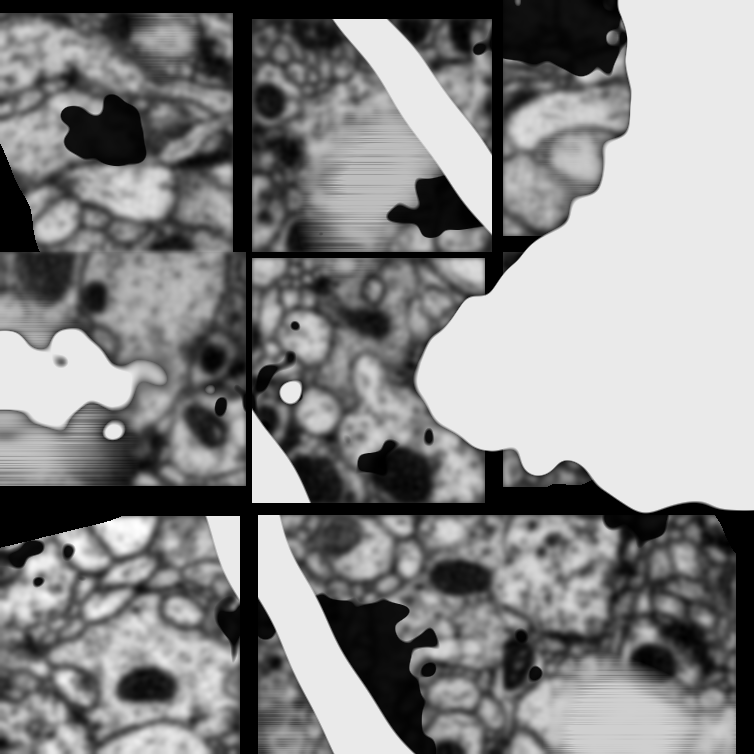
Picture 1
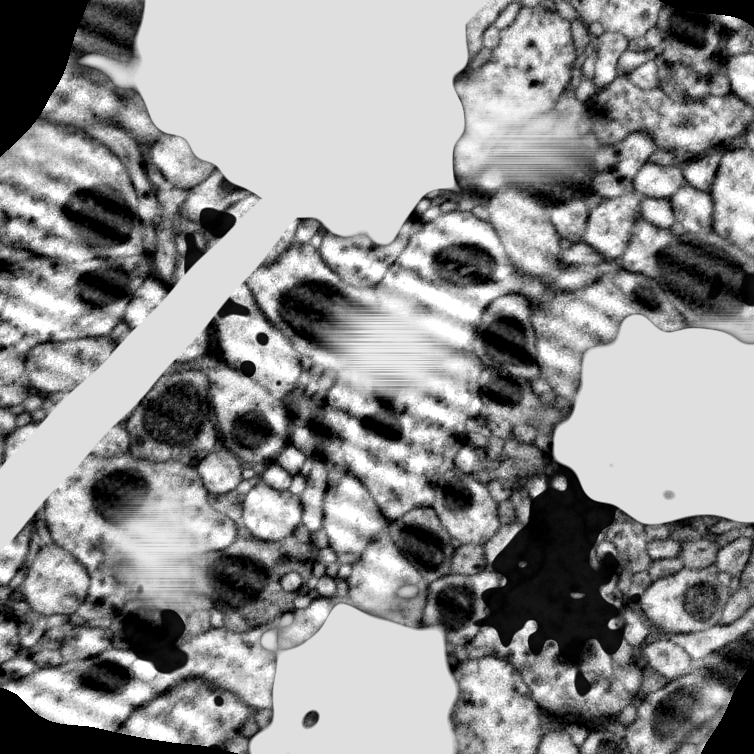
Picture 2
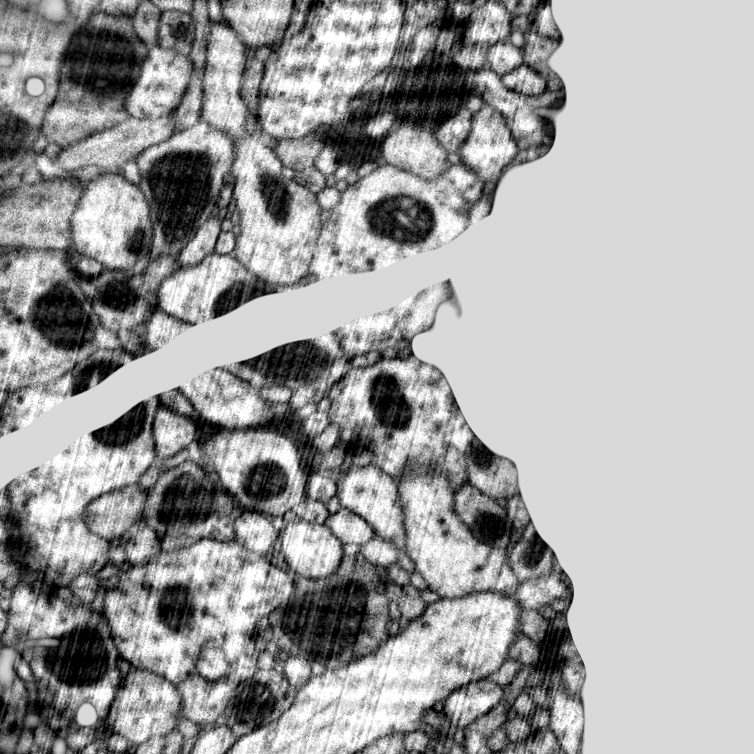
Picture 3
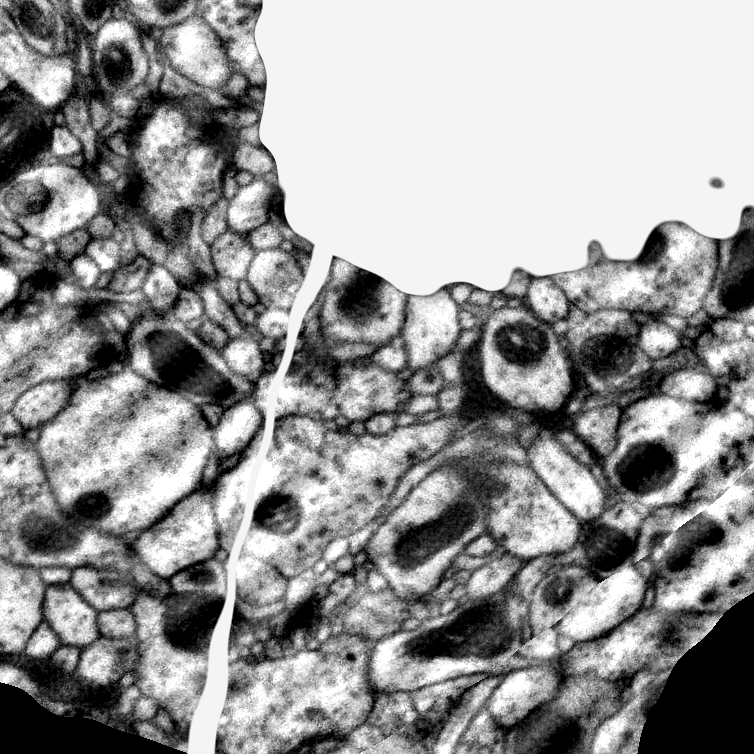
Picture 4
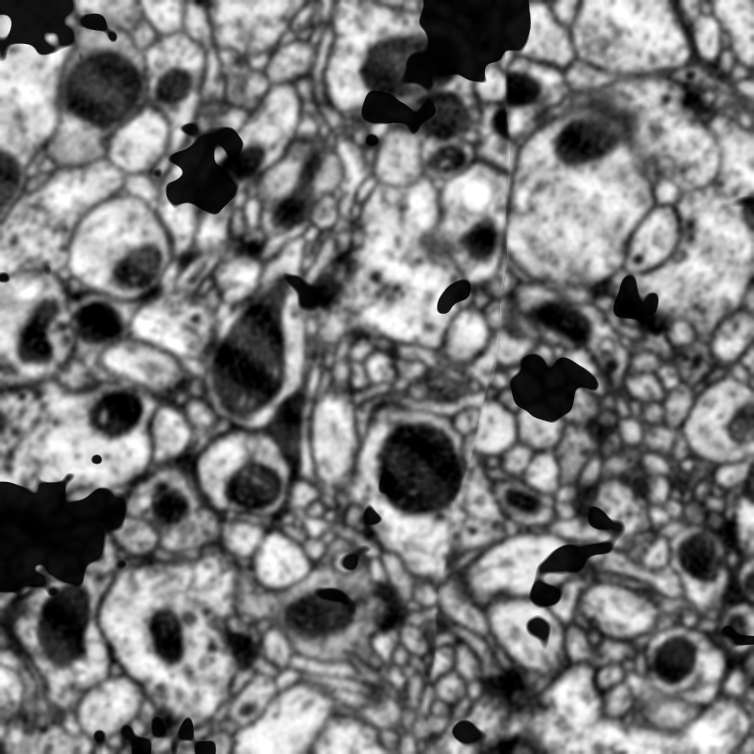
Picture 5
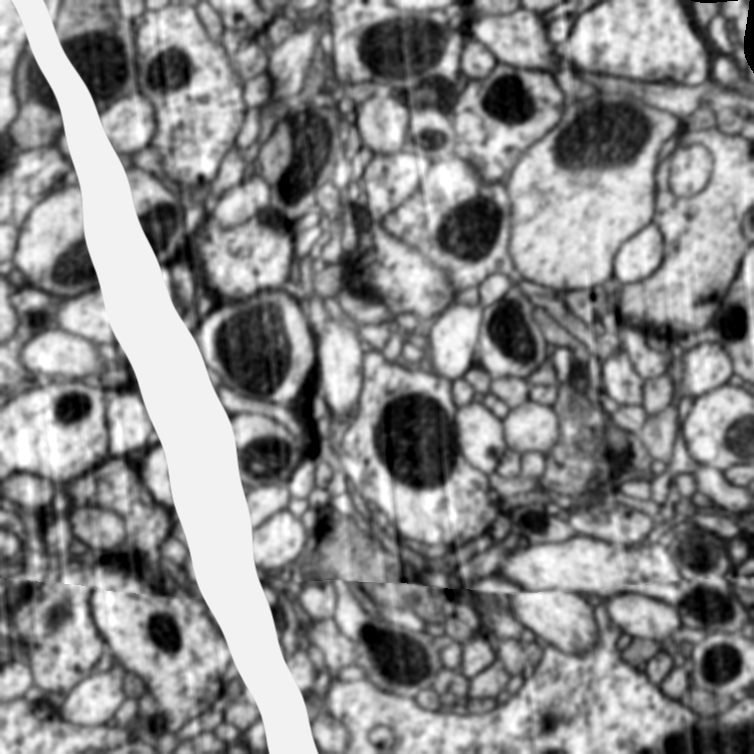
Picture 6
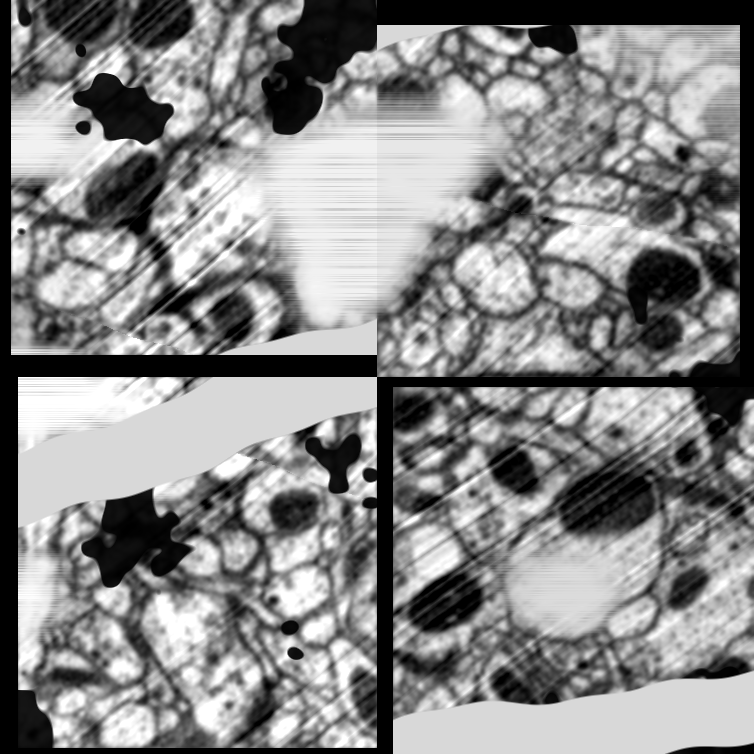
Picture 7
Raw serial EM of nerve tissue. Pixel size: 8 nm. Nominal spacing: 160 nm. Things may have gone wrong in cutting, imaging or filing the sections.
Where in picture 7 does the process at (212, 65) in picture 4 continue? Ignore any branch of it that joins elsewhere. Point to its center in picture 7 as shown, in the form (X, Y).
(576, 288)

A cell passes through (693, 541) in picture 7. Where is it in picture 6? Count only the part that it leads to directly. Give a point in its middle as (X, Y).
(691, 166)

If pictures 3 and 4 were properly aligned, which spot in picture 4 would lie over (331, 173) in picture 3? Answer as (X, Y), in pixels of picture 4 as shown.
(336, 576)

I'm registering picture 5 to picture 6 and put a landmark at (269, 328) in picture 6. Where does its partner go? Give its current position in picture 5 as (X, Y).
(258, 356)

